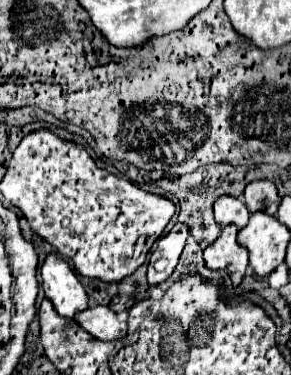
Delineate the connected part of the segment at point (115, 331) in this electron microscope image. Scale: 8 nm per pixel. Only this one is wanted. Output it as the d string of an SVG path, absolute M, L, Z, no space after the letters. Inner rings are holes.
M96 305L96 307L88 307L84 311L78 311L74 315L74 319L78 321L78 325L88 331L90 335L94 335L96 339L102 341L112 341L118 337L126 335L126 323L122 323L118 319L118 315L106 307L106 305Z

